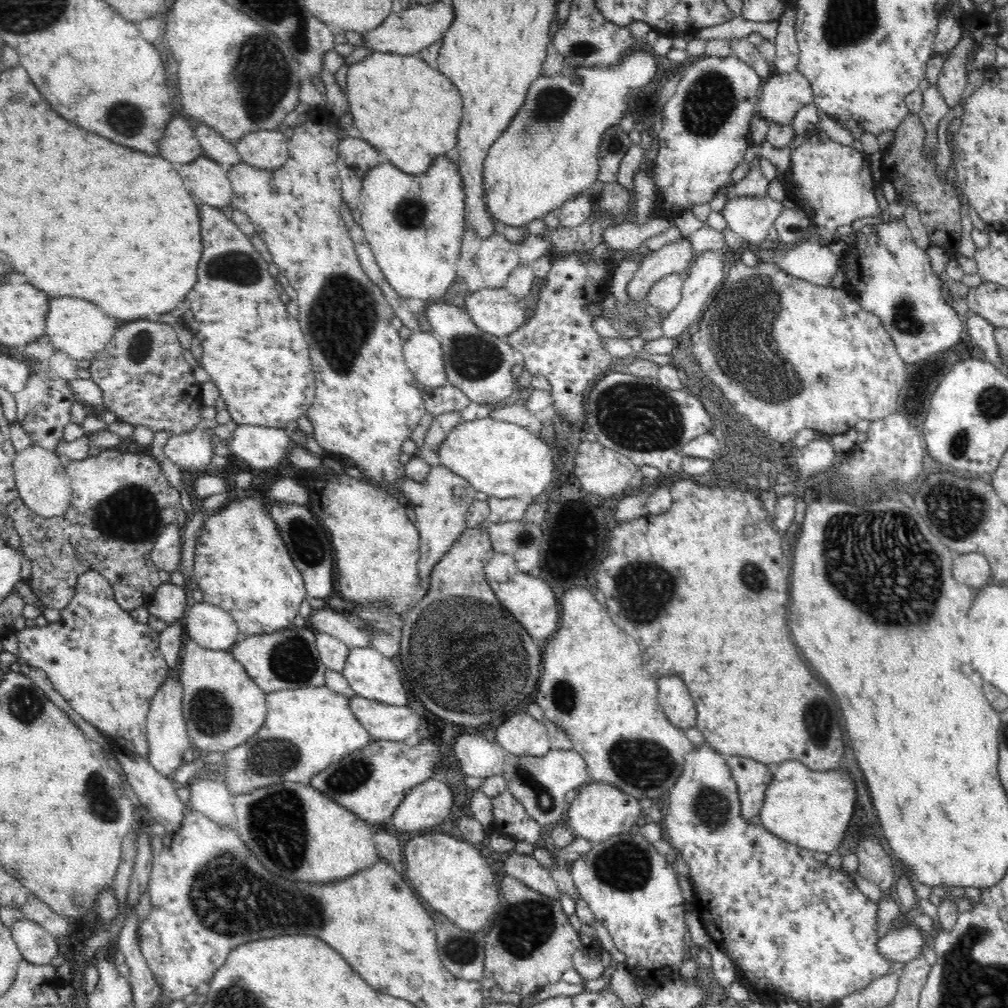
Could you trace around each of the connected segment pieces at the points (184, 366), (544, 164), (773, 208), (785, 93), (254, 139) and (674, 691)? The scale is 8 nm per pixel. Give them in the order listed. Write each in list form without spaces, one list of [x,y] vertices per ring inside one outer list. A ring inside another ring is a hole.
[[[134,320],[130,322],[121,322],[116,328],[112,340],[106,344],[106,348],[102,350],[101,354],[96,356],[96,358],[91,359],[91,365],[89,371],[91,373],[91,379],[100,386],[103,393],[103,405],[108,407],[111,412],[116,414],[118,420],[125,423],[136,426],[146,426],[155,434],[160,431],[168,431],[170,436],[172,435],[184,435],[185,433],[192,433],[197,427],[200,426],[202,422],[202,409],[203,403],[201,401],[201,386],[193,375],[194,362],[189,358],[187,350],[182,348],[180,341],[178,341],[177,332],[174,325],[168,325],[162,322],[152,322],[150,320]]]
[[[661,33],[653,44],[654,52],[631,52],[616,65],[604,67],[564,66],[551,77],[542,75],[528,88],[522,108],[512,116],[512,122],[502,136],[488,148],[484,158],[484,194],[487,211],[506,226],[526,226],[536,218],[560,209],[570,198],[587,194],[598,178],[598,150],[608,128],[616,126],[630,108],[632,92],[642,90],[660,80],[660,58],[672,47],[672,35]]]
[[[738,196],[736,198],[728,198],[726,207],[721,208],[721,214],[724,216],[728,228],[732,232],[736,232],[741,236],[746,246],[765,246],[770,245],[770,241],[766,240],[770,234],[770,228],[774,226],[774,220],[778,218],[778,214],[785,207],[782,203],[772,200],[772,198],[756,197],[756,196]]]
[[[799,71],[773,75],[763,82],[757,114],[766,122],[792,124],[796,112],[813,103],[813,90],[809,80]]]
[[[279,130],[249,132],[233,142],[240,160],[259,169],[277,169],[288,158],[288,133]]]
[[[663,676],[657,679],[658,703],[664,709],[668,721],[679,729],[695,726],[697,710],[694,699],[680,676]]]

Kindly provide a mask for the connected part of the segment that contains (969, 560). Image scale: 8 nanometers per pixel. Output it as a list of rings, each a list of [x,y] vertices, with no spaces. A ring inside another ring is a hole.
[[[979,552],[958,553],[954,555],[953,561],[954,578],[968,582],[974,590],[993,581],[989,562],[983,554]]]

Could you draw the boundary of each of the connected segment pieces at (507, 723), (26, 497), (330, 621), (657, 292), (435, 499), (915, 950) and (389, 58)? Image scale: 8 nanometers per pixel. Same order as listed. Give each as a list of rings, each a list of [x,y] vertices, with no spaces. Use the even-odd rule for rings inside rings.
[[[525,709],[512,712],[491,730],[495,740],[511,756],[544,756],[550,750],[548,730]]]
[[[30,445],[17,454],[13,463],[14,485],[18,496],[33,513],[40,517],[52,518],[66,512],[72,494],[71,480],[59,456],[38,445]]]
[[[328,607],[316,609],[312,611],[307,622],[314,631],[339,638],[350,649],[371,646],[368,631],[353,620],[349,620],[346,612],[335,611]]]
[[[674,272],[654,282],[646,294],[648,306],[664,311],[674,310],[682,298],[682,284],[686,276],[686,272]]]
[[[441,464],[431,468],[424,482],[416,482],[407,475],[400,478],[398,485],[408,497],[408,504],[414,510],[418,522],[416,528],[420,536],[420,560],[418,560],[418,577],[420,590],[416,592],[419,598],[428,592],[429,576],[435,564],[448,553],[457,539],[467,530],[466,514],[474,502],[476,489],[466,479],[451,472]]]
[[[898,922],[898,929],[890,930],[878,941],[878,951],[895,966],[906,965],[915,956],[927,953],[923,932],[914,924]]]
[[[372,51],[362,63],[350,65],[346,83],[346,98],[353,116],[354,132],[384,154],[386,160],[400,171],[424,174],[436,156],[446,156],[456,146],[458,126],[462,122],[462,97],[445,74],[428,66],[419,55]]]

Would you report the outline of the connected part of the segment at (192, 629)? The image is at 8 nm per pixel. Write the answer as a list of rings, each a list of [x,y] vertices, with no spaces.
[[[206,601],[196,602],[185,610],[181,623],[190,639],[210,650],[229,652],[241,638],[230,613]]]

